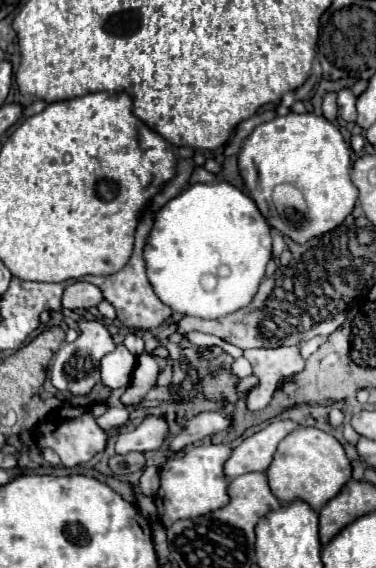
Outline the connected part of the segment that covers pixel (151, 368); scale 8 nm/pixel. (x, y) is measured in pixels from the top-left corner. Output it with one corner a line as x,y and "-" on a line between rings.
142,354
140,356
140,364
138,364
138,372
132,380
132,384
128,386
128,390
122,396
124,404
138,404
140,400
144,400
146,392
156,386
156,376
158,376
160,368
154,356
150,354

